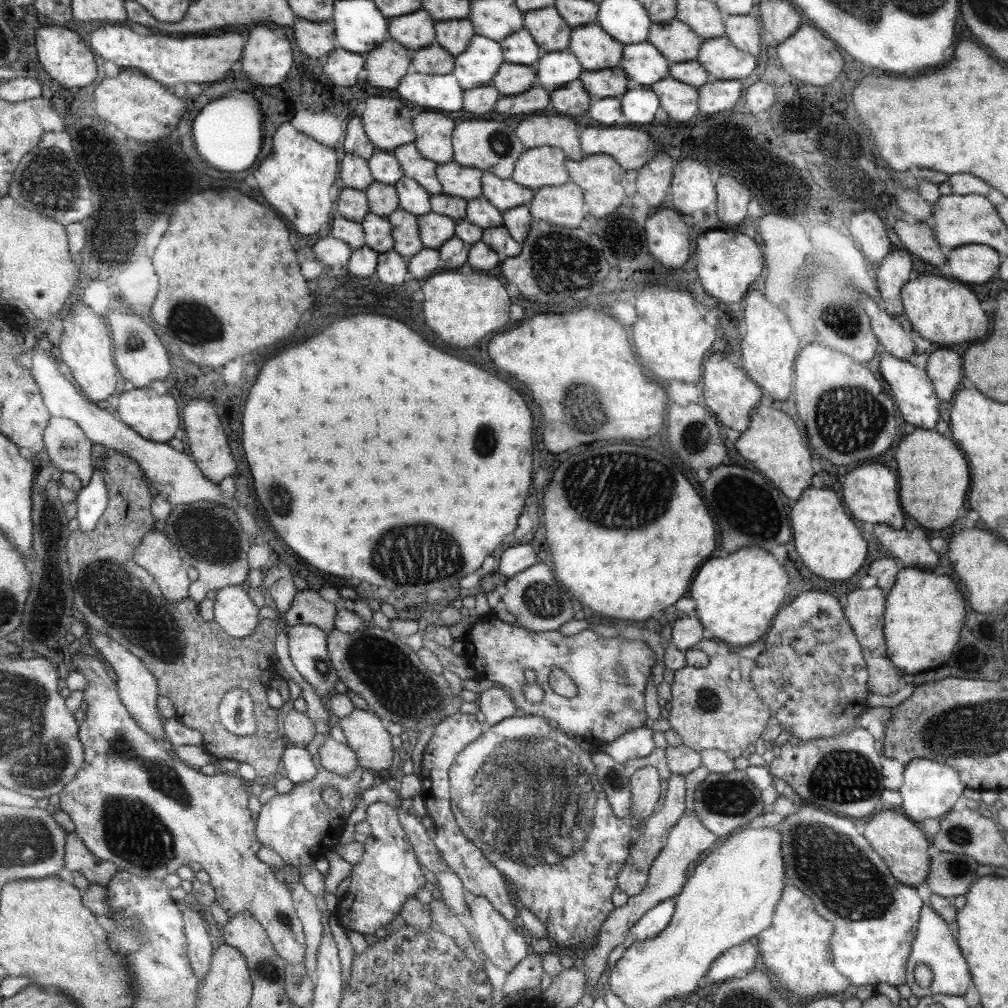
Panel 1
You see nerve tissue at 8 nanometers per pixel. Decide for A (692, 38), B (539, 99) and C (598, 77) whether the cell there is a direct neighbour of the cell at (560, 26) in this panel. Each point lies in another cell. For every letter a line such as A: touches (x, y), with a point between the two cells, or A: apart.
A: apart
B: apart
C: apart

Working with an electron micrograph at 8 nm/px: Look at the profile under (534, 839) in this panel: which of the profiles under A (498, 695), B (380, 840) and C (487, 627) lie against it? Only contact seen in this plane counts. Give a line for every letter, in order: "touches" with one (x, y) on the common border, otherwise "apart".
A: touches (500, 720)
B: apart
C: touches (531, 715)

